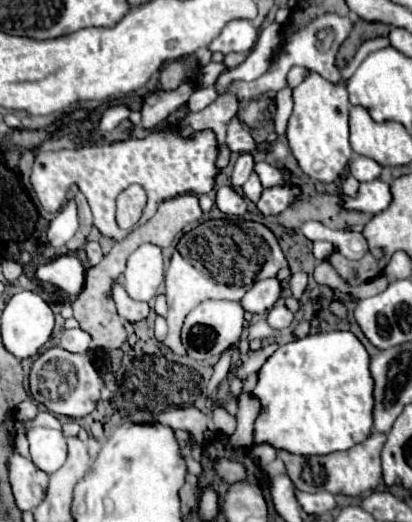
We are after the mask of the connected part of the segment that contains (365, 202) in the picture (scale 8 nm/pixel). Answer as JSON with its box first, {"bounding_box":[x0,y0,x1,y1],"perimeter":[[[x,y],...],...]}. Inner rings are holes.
{"bounding_box":[345,179,393,215],"perimeter":[[[377,179],[377,181],[361,183],[357,197],[347,197],[345,207],[375,215],[375,213],[381,213],[383,209],[387,209],[391,205],[391,201],[393,201],[391,187],[385,181]]]}

